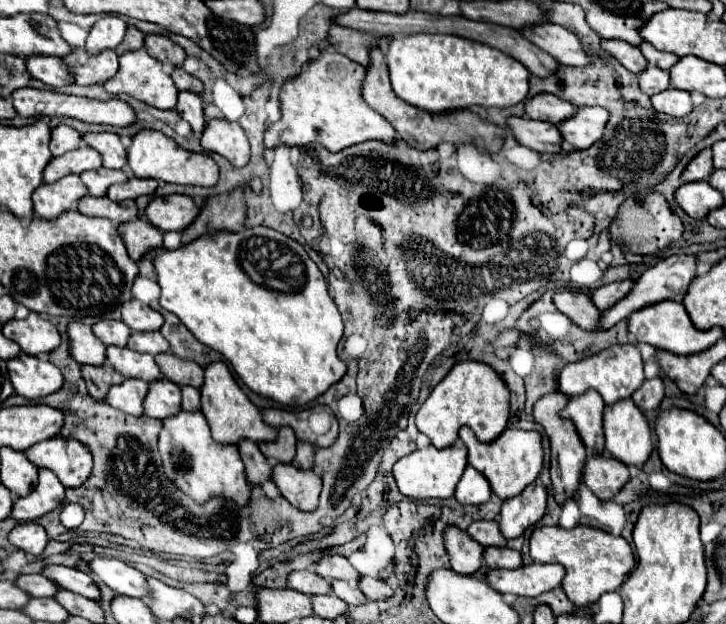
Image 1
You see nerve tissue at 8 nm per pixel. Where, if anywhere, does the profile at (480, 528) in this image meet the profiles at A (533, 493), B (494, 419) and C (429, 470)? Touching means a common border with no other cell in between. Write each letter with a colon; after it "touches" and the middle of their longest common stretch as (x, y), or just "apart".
A: touches (500, 530)
B: apart
C: apart

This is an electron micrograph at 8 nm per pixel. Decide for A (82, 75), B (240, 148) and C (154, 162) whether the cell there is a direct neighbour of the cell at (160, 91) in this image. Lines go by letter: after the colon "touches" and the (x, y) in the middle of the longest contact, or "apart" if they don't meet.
A: touches (117, 71)
B: apart
C: apart

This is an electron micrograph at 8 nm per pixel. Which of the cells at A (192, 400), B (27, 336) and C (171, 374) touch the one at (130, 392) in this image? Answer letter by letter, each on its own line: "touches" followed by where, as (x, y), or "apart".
A: apart
B: apart
C: apart

